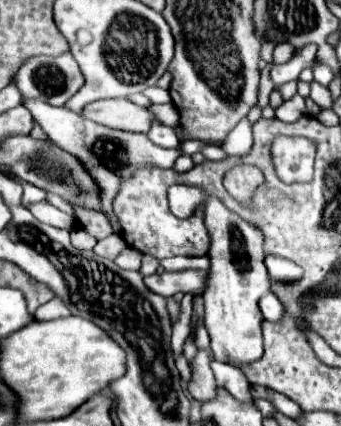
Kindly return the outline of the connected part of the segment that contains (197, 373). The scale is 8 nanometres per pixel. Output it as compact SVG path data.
M198 349L190 363L192 377L188 381L188 391L196 401L206 401L216 397L216 381L210 369L210 353Z

